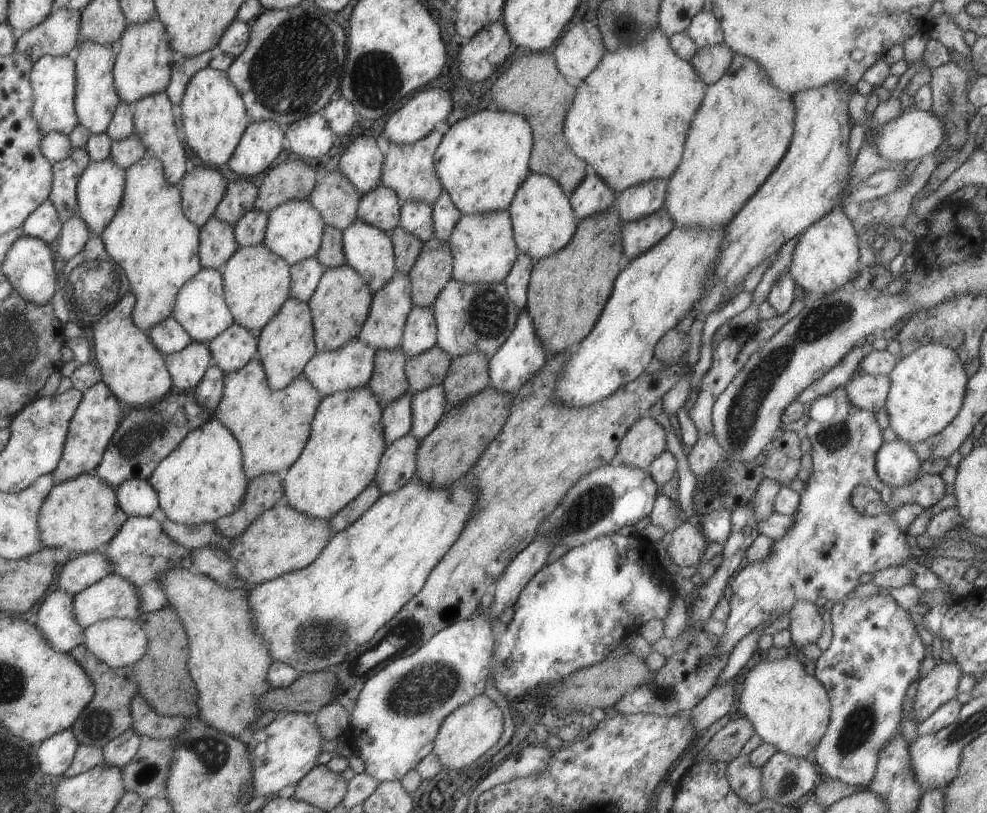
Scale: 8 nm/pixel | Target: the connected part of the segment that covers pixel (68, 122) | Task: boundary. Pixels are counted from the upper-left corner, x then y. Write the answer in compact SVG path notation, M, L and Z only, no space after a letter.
M73 54L42 56L33 64L30 78L34 95L33 115L38 121L43 136L50 131L58 131L69 135L79 124L75 111L77 80Z

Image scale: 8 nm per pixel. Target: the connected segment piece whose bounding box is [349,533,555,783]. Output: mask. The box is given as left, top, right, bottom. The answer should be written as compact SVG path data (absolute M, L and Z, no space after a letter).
M537 533L534 540L505 568L500 578L494 582L494 600L490 608L483 610L472 619L455 622L432 635L424 646L414 654L394 659L374 676L371 676L359 692L357 705L351 710L351 728L358 727L360 757L366 763L365 772L371 774L378 782L400 781L401 778L430 753L435 747L435 740L444 719L459 706L471 701L475 696L486 692L486 679L490 672L488 666L495 647L492 635L491 618L499 618L509 606L516 604L517 598L526 583L544 566L555 544L548 534Z

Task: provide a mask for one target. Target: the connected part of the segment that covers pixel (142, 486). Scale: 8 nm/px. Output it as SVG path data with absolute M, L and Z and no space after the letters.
M147 479L125 480L116 492L120 508L129 517L150 517L160 508L155 488Z

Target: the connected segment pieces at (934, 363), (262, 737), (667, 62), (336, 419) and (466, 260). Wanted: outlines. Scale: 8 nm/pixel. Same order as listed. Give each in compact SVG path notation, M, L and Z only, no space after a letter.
M928 343L912 354L898 358L888 378L891 385L885 408L889 426L898 439L912 446L916 442L930 440L956 418L970 377L955 350L940 343Z
M281 712L266 728L258 729L249 744L249 753L253 764L253 796L277 796L278 791L288 784L297 782L316 766L318 756L322 754L324 740L318 725L314 722L313 715L301 712Z
M659 27L651 30L642 42L624 48L605 50L600 64L581 82L567 110L564 136L576 153L616 192L654 179L669 179L683 158L685 140L696 110L702 104L707 85L697 70L672 50L666 33Z
M368 387L340 391L323 397L312 421L310 438L298 460L283 473L284 494L288 504L309 517L331 518L352 502L375 480L382 453L387 447L382 424L383 407L377 396Z
M509 209L462 215L449 238L453 278L465 283L502 283L518 258Z

